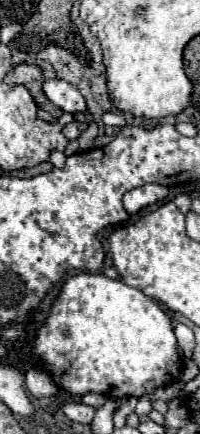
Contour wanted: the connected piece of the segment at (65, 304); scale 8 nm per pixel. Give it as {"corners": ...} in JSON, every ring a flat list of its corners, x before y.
{"corners":[[89,272,71,276,61,288,57,300,51,306,49,318,37,332,35,356,41,364,45,364,61,388,77,396,99,392,105,398,141,398,143,394,151,394,157,388,175,382,183,368,183,360,177,350,177,338,171,326,171,316,141,290,127,286,121,280,111,280,105,274]]}

